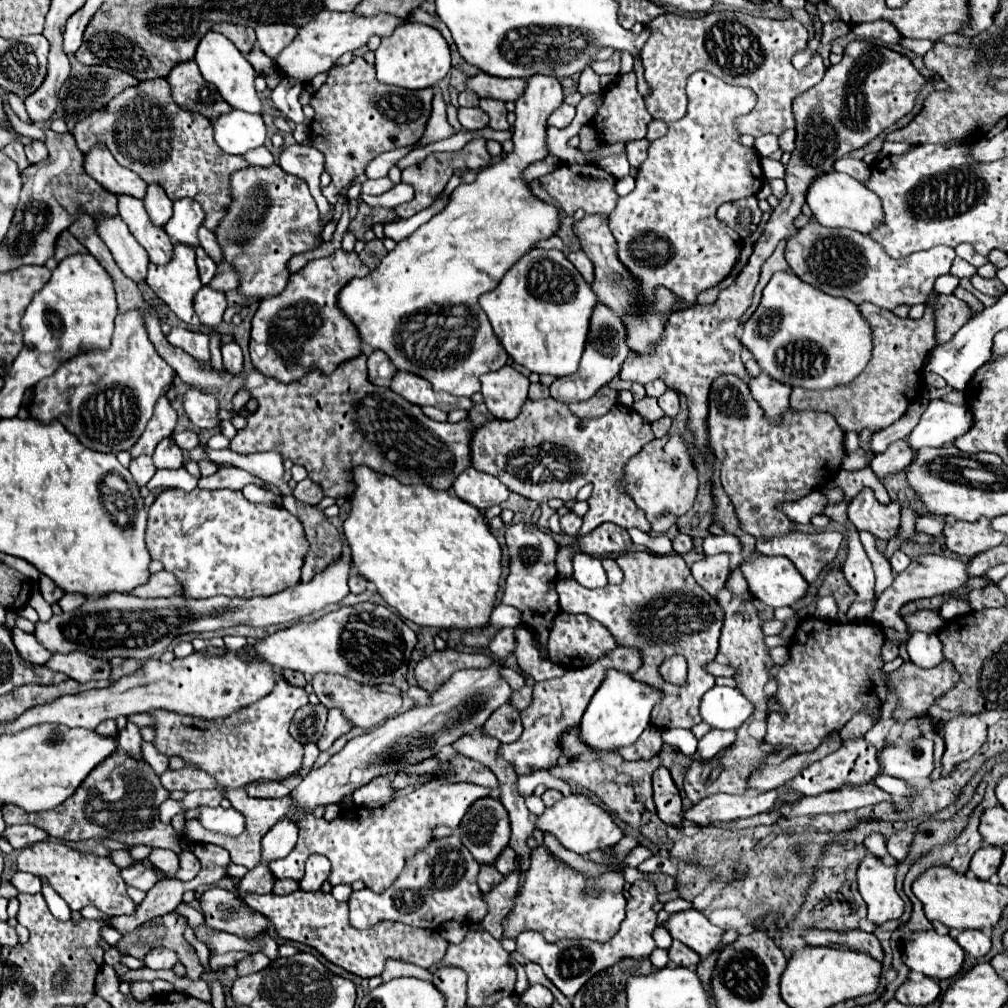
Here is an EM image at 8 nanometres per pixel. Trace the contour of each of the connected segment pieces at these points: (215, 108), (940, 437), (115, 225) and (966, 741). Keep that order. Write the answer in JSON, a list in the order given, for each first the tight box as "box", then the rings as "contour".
[{"box":[167,62,233,120],"contour":[[[181,62],[171,70],[167,76],[167,82],[173,90],[173,100],[183,108],[191,112],[199,112],[209,120],[215,120],[233,108],[221,98],[219,90],[203,80],[197,64]]]},{"box":[907,400,975,450],"contour":[[[931,400],[929,408],[921,416],[921,422],[907,436],[915,450],[927,446],[947,446],[959,436],[971,430],[975,418],[967,404],[949,404],[943,400]]]},{"box":[97,216,149,284],"contour":[[[121,216],[97,220],[97,232],[103,238],[103,242],[109,246],[121,272],[137,284],[143,282],[147,278],[149,254],[133,238]]]},{"box":[941,714,987,776],"contour":[[[957,714],[945,726],[945,754],[941,758],[941,776],[953,774],[953,770],[969,760],[985,742],[987,724],[979,722],[979,716]]]}]

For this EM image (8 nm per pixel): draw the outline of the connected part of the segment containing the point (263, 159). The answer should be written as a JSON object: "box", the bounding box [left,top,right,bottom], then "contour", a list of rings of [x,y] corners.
{"box":[247,146,275,166],"contour":[[[263,146],[247,152],[247,158],[249,158],[249,162],[255,164],[255,166],[271,166],[271,164],[275,162],[275,158],[271,156],[271,152],[269,152],[267,148],[263,148]]]}

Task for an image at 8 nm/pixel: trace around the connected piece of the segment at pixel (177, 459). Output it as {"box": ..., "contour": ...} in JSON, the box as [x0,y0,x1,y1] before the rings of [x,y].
{"box":[153,438,183,468],"contour":[[[165,438],[159,442],[159,446],[153,452],[153,462],[157,468],[181,468],[183,466],[183,454],[181,450],[171,442],[171,438]]]}

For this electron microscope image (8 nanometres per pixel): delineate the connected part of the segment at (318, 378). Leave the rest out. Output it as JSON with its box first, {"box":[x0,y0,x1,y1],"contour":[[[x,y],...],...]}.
{"box":[231,354,475,500],"contour":[[[361,354],[341,364],[331,376],[323,376],[319,370],[311,370],[301,382],[281,384],[273,378],[253,370],[245,378],[245,388],[257,398],[259,408],[247,418],[247,426],[231,440],[231,450],[239,454],[253,454],[265,450],[277,450],[283,458],[293,460],[309,472],[309,478],[319,482],[325,496],[349,500],[355,490],[351,470],[357,466],[369,466],[375,472],[397,478],[401,484],[427,484],[435,490],[449,490],[455,478],[471,466],[471,436],[475,426],[469,418],[449,424],[429,420],[419,406],[407,402],[391,388],[373,386],[367,378],[367,356]]]}

